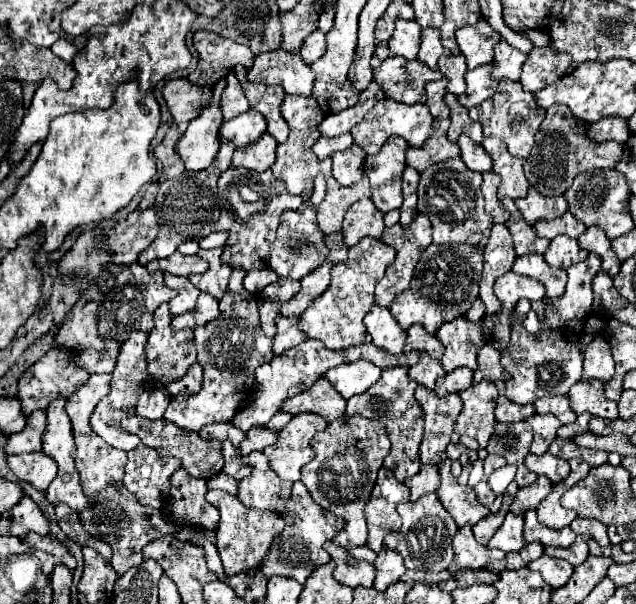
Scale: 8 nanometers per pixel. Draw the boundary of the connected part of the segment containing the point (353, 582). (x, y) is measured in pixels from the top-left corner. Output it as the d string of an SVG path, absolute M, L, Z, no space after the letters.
M326 542L323 547L332 556L332 560L336 562L334 578L340 584L346 584L350 588L356 588L356 586L372 588L372 582L374 582L374 566L372 564L368 564L364 560L350 558L344 548L340 548L332 542Z

